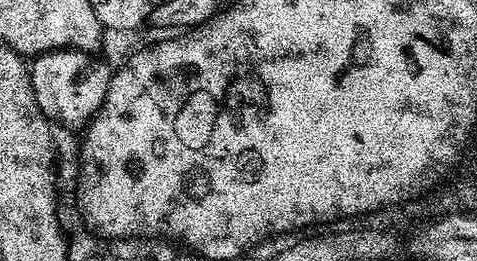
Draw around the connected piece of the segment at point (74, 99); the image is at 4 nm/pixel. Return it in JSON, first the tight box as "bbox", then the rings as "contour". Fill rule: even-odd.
{"bbox":[30,48,113,129],"contour":[[[59,48],[30,61],[33,94],[37,98],[37,106],[41,106],[48,120],[60,120],[67,128],[82,129],[97,115],[113,75],[112,65],[99,58],[89,52],[78,52],[75,48]]]}

